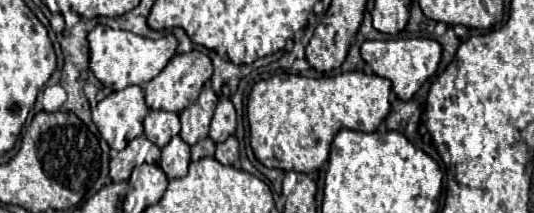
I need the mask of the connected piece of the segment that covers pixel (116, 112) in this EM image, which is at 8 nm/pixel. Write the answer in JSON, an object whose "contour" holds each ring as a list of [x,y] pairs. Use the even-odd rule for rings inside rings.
{"contour":[[[130,85],[104,97],[92,111],[92,121],[104,141],[112,149],[120,151],[128,141],[142,135],[142,121],[148,111],[142,89],[138,85]]]}

